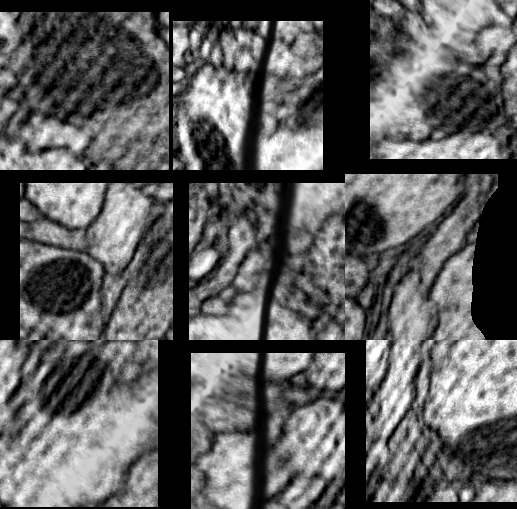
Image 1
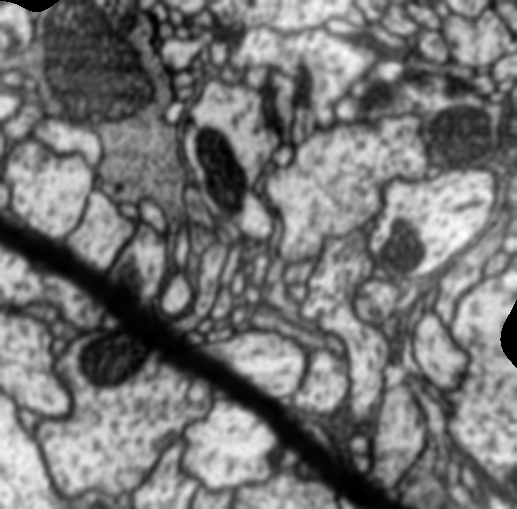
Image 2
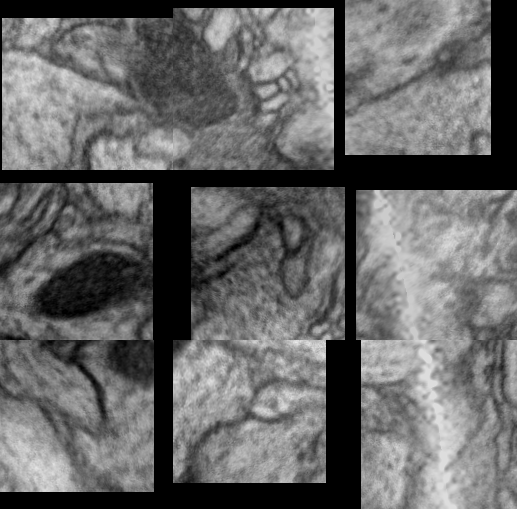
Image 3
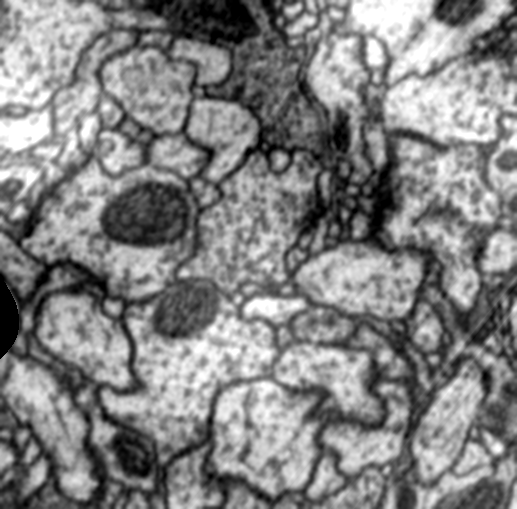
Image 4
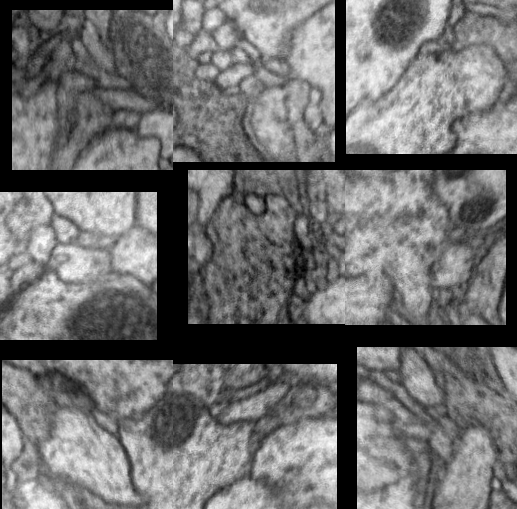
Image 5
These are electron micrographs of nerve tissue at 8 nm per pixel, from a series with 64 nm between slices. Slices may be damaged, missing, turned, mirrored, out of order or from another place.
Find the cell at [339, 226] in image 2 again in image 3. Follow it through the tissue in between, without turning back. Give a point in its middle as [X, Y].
[428, 123]

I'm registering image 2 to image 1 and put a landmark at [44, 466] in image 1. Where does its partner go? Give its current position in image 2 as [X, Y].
[95, 439]

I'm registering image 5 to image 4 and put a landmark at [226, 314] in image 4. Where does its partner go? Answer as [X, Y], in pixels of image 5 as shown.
[203, 427]

